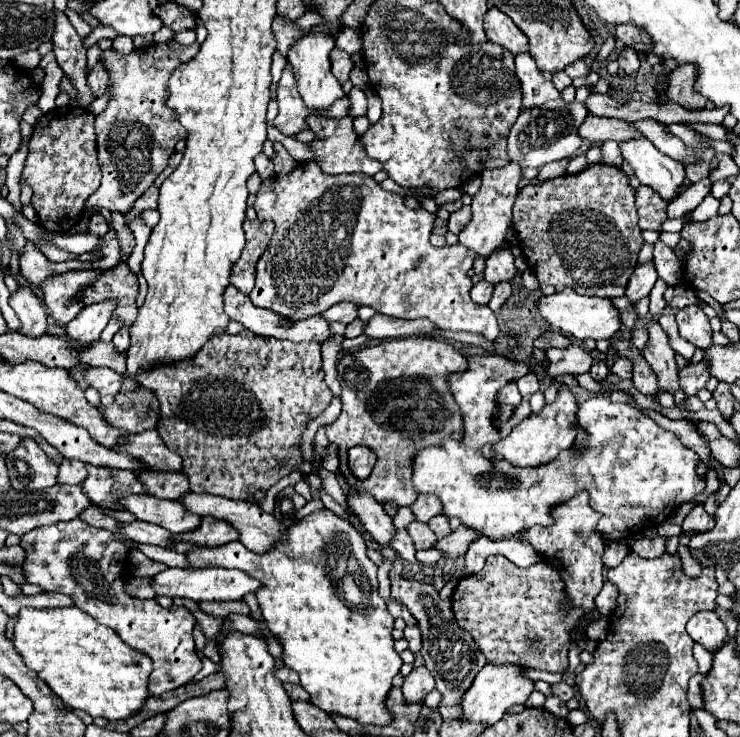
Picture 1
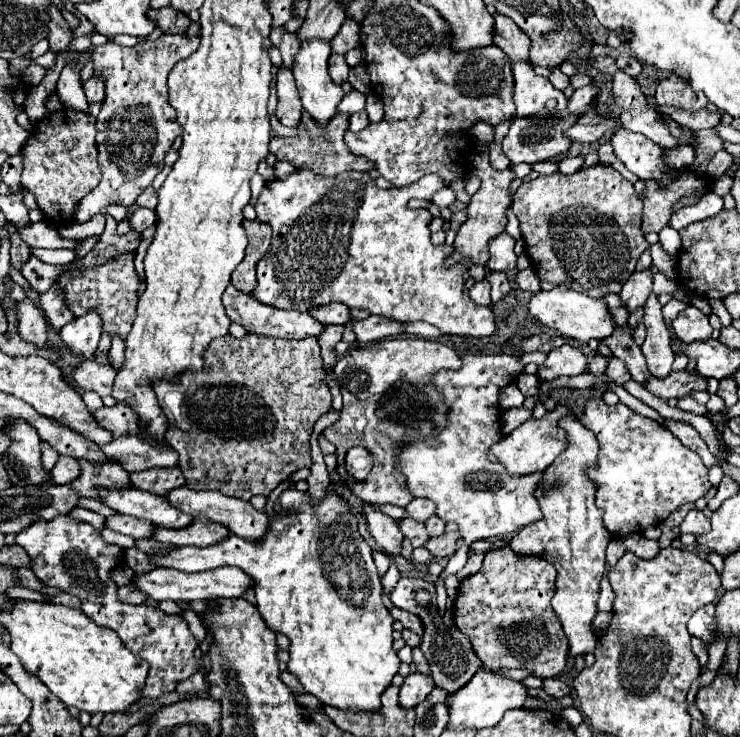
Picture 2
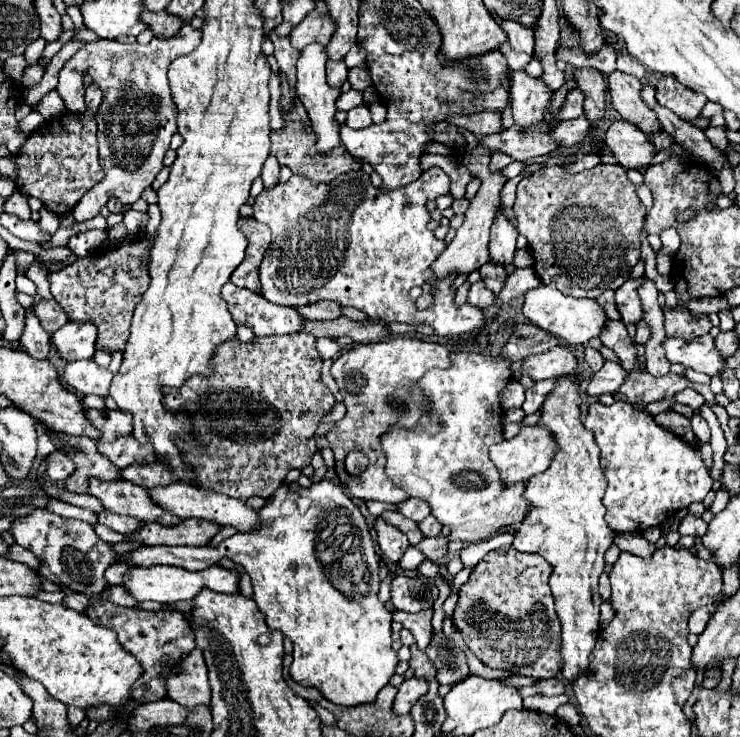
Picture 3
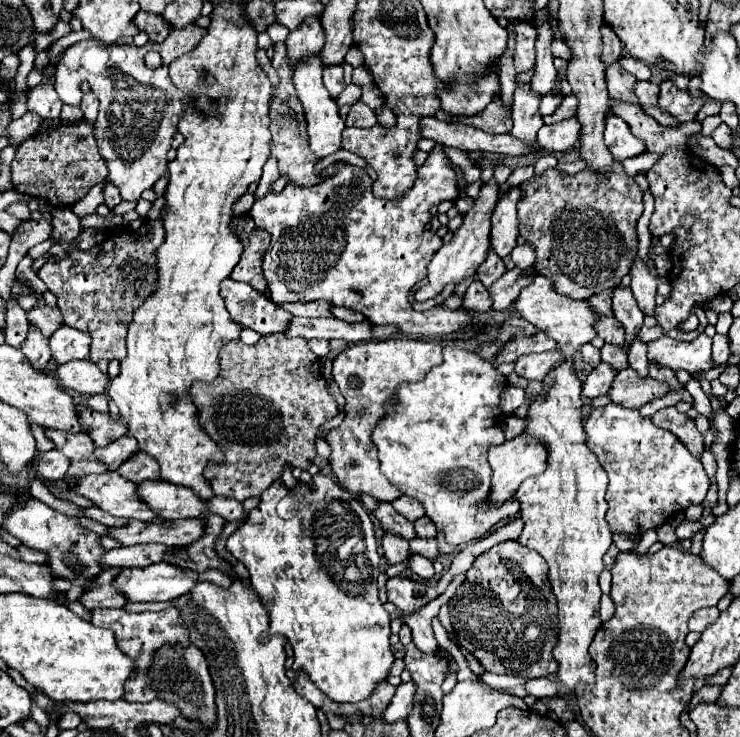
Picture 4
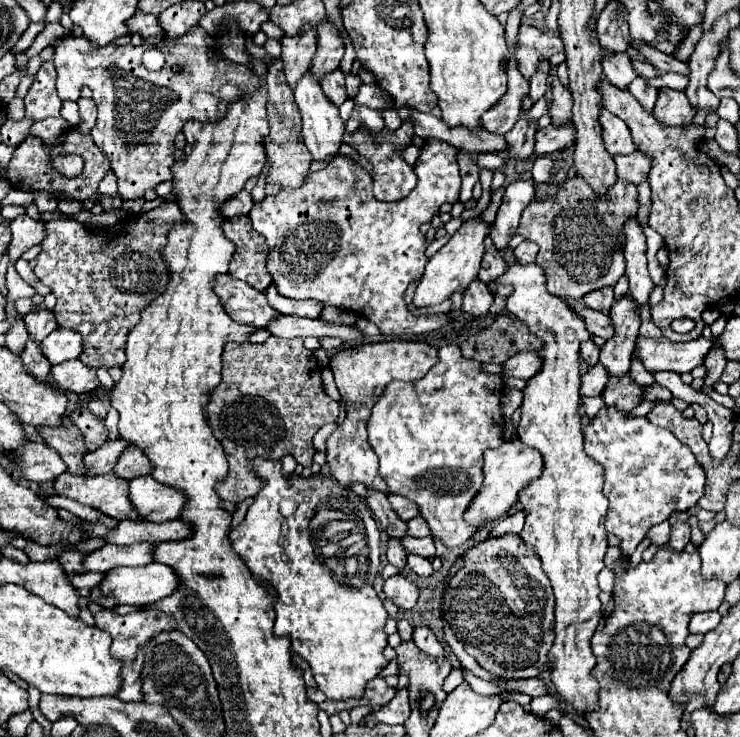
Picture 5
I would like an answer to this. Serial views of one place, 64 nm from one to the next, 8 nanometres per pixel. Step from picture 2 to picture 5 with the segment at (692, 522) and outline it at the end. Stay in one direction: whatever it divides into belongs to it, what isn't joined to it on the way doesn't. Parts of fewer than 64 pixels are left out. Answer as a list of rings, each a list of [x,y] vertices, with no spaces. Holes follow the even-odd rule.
[[[676,522],[672,526],[672,532],[670,532],[670,540],[666,544],[666,548],[670,550],[684,550],[684,546],[690,542],[690,524],[688,522]]]

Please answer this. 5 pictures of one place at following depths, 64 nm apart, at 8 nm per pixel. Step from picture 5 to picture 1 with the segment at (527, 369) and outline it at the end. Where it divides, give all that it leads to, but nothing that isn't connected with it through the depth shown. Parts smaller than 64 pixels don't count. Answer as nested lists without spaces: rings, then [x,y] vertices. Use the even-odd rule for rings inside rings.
[[[570,344],[568,348],[550,348],[550,362],[544,368],[546,376],[550,380],[556,380],[558,376],[578,376],[586,374],[592,366],[594,358],[580,346]]]

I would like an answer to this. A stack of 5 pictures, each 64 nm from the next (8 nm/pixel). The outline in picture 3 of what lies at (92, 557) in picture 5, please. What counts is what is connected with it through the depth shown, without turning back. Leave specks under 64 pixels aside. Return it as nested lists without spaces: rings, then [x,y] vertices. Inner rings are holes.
[[[330,480],[314,482],[312,488],[308,488],[310,504],[308,510],[300,510],[295,502],[298,502],[300,494],[292,492],[288,486],[276,488],[276,492],[266,498],[266,504],[258,510],[258,526],[248,532],[238,532],[224,540],[218,548],[202,546],[138,546],[126,554],[116,554],[116,562],[124,562],[128,566],[154,566],[154,564],[170,564],[170,566],[182,566],[186,570],[204,570],[212,564],[216,564],[222,556],[232,558],[234,562],[242,564],[246,572],[252,578],[254,586],[254,600],[260,608],[260,612],[266,616],[266,624],[270,630],[280,630],[284,636],[288,636],[294,644],[294,662],[290,666],[290,676],[304,684],[314,686],[322,692],[322,696],[334,704],[342,706],[356,706],[364,702],[374,702],[376,694],[382,686],[388,684],[390,676],[394,674],[394,666],[398,664],[398,656],[392,650],[392,614],[386,610],[386,606],[378,600],[378,554],[374,548],[374,540],[370,536],[370,528],[366,524],[366,518],[362,516],[360,508],[342,492],[340,486],[332,484]],[[362,544],[372,544],[374,548],[374,562],[366,562],[362,554]],[[322,546],[322,564],[316,558],[316,548]],[[352,550],[352,564],[350,572],[342,572],[342,556],[344,552]],[[362,586],[362,600],[350,600],[350,594],[354,594]]]

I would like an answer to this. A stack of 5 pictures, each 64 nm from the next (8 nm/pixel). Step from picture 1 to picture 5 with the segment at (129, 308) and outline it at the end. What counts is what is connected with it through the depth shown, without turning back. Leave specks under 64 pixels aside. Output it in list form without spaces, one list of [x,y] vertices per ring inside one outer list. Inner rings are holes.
[[[164,202],[156,206],[150,212],[134,216],[134,220],[122,220],[118,222],[118,240],[108,234],[108,228],[94,228],[90,224],[82,224],[76,218],[56,218],[44,222],[46,228],[46,238],[42,240],[42,252],[36,258],[36,268],[34,274],[42,284],[50,288],[50,292],[56,296],[56,324],[60,328],[74,330],[82,336],[82,352],[80,360],[98,370],[98,368],[122,368],[126,360],[126,338],[128,332],[140,322],[140,312],[156,300],[164,290],[170,280],[168,264],[164,262],[162,248],[166,244],[168,232],[172,230],[174,224],[182,224],[184,214],[180,212],[176,202]]]

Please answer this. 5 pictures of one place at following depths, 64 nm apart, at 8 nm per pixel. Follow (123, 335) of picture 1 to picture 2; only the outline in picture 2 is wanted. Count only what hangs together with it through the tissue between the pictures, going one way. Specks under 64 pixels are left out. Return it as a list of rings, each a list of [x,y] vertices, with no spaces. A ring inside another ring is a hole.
[[[114,338],[111,342],[109,354],[111,366],[118,371],[125,360],[125,340],[122,340],[122,338]]]

